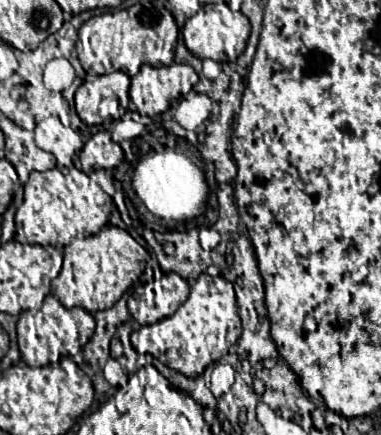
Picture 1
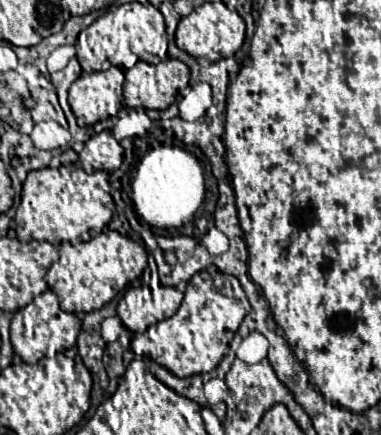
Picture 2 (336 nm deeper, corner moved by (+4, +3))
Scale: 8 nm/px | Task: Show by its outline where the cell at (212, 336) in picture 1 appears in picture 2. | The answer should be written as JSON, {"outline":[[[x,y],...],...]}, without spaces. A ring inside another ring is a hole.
{"outline":[[[199,271],[187,283],[185,299],[177,313],[149,327],[145,332],[135,334],[130,348],[137,357],[149,357],[177,377],[209,373],[227,353],[229,341],[249,311],[251,305],[233,275],[221,273],[221,285],[217,285],[211,273]]]}

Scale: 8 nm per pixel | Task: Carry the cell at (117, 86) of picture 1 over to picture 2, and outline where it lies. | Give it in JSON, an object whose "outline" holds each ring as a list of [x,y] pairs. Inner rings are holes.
{"outline":[[[111,67],[107,71],[85,73],[71,85],[69,105],[71,105],[71,111],[75,113],[75,117],[81,121],[81,125],[93,125],[97,121],[117,115],[121,109],[121,103],[123,103],[123,81],[125,81],[123,71],[117,67]]]}

